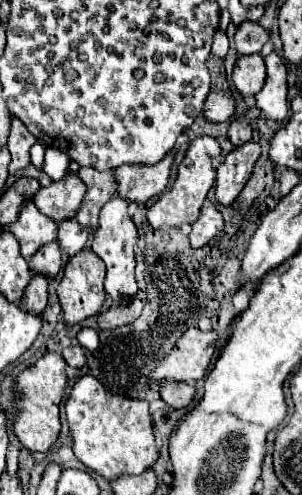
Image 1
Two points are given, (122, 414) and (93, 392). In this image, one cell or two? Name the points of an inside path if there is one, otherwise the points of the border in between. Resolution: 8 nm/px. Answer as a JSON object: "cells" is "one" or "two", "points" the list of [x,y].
{"cells":"one","points":[[107,406]]}

